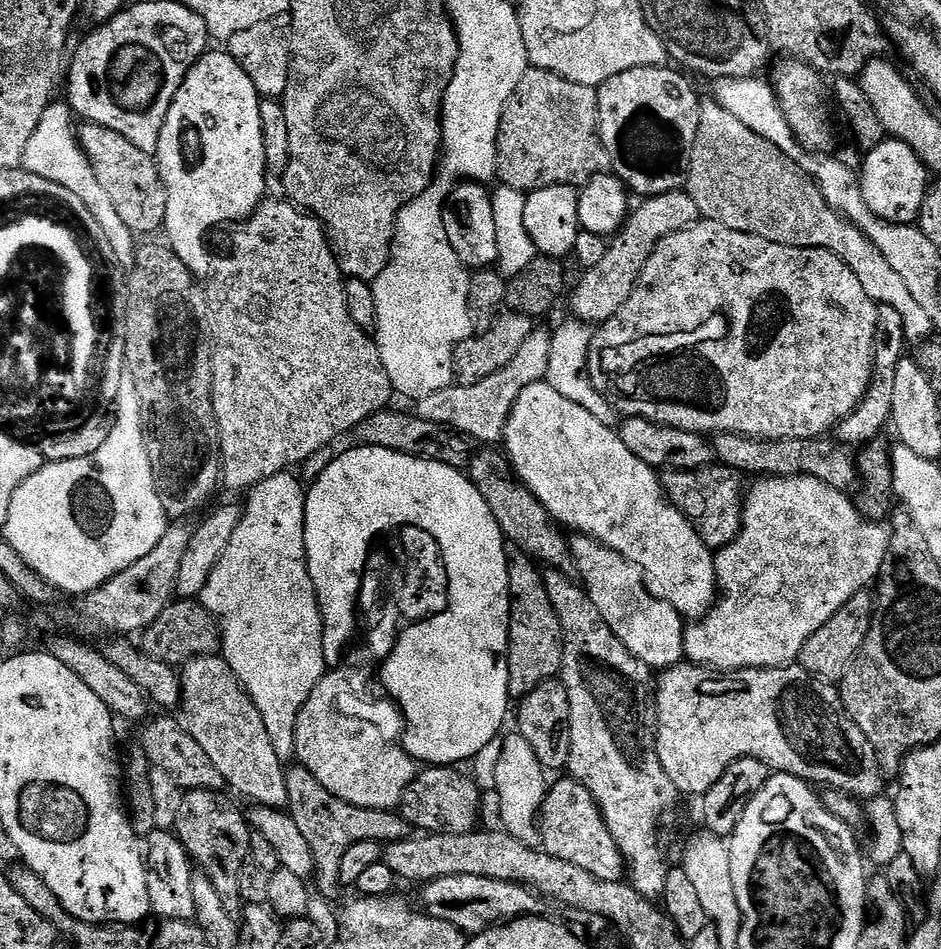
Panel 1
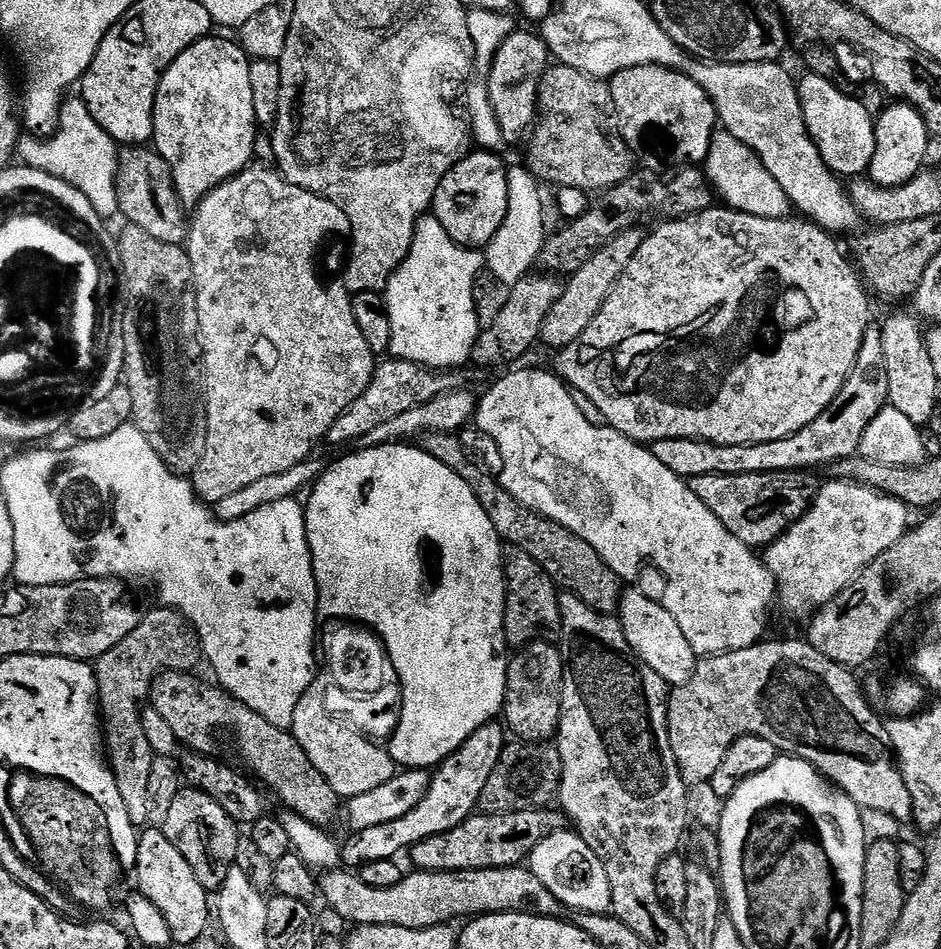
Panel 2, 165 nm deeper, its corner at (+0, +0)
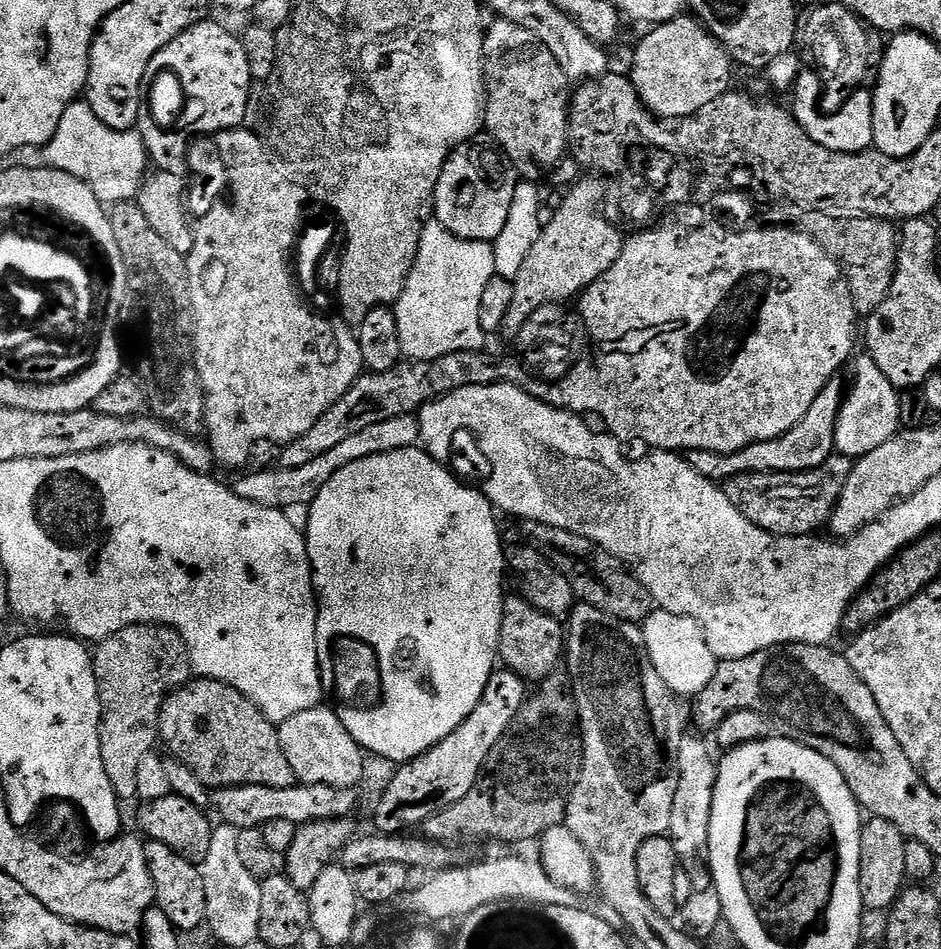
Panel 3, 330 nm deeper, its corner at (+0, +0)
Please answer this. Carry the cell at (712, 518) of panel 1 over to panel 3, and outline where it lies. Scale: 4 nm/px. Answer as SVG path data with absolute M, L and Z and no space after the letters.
M833 454L813 472L751 472L723 481L722 487L726 498L730 498L754 526L775 536L806 536L831 521L842 490L846 490L853 463L853 457Z

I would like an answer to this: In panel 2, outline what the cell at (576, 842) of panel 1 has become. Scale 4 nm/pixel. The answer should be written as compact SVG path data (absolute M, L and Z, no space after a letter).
M535 808L510 814L473 814L466 822L418 842L410 850L413 869L421 872L473 872L487 868L514 868L523 865L544 836L563 829L563 811Z

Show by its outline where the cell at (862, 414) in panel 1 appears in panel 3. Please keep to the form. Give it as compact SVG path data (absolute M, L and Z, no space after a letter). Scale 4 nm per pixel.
M833 378L814 398L814 406L784 436L770 438L766 442L754 442L754 446L746 446L737 452L689 452L686 459L698 474L702 474L707 480L723 482L751 472L813 472L818 466L822 466L836 452L836 423L840 417L840 408L846 399L846 384L840 381L840 378Z

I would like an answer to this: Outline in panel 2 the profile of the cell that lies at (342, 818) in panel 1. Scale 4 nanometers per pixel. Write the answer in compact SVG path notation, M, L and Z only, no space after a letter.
M164 672L157 676L151 686L151 707L162 714L164 721L174 730L179 743L193 753L215 753L216 735L220 728L229 730L236 736L236 748L241 758L248 763L247 771L253 777L256 775L255 779L265 789L272 788L287 811L296 812L306 821L321 826L328 826L335 816L337 819L342 812L341 797L336 795L326 778L322 778L319 770L312 765L291 731L267 722L257 711L238 702L215 683L212 684L203 684L196 674Z

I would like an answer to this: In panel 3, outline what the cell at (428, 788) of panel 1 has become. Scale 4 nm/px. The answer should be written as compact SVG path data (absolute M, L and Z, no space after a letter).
M297 782L289 788L270 786L238 786L217 789L212 796L213 809L220 814L223 823L241 828L258 828L266 822L286 818L296 825L308 824L312 820L347 820L356 808L356 788L335 788L329 784L302 784Z

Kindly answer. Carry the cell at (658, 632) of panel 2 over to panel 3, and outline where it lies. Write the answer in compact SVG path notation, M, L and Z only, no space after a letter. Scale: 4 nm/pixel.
M654 610L642 621L642 631L644 648L648 651L654 670L658 670L662 682L666 682L668 689L677 698L695 698L702 690L706 690L706 686L710 686L718 661L706 642L700 624L694 622L694 618Z

